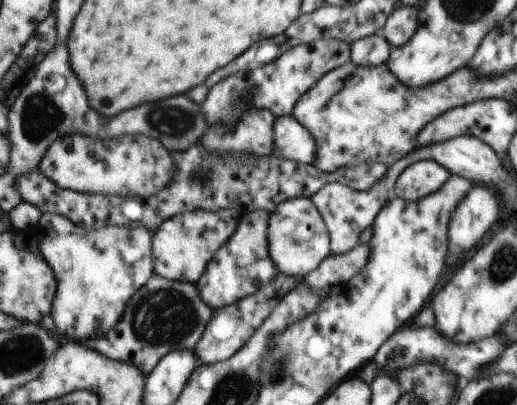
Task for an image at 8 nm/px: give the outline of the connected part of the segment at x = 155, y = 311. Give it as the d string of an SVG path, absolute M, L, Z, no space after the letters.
M156 274L151 277L151 285L147 285L143 293L135 293L135 301L131 301L127 317L122 317L114 329L103 337L93 337L77 343L91 347L93 351L109 359L129 363L147 376L167 353L194 350L212 318L213 309L201 301L195 284L169 281Z

